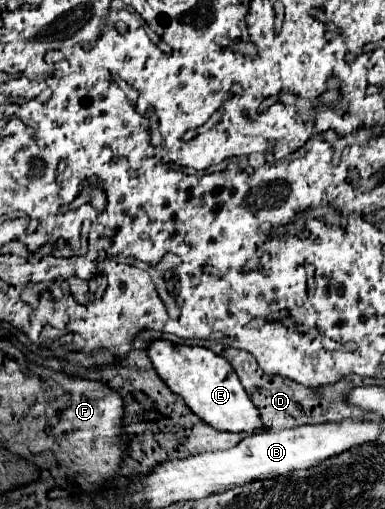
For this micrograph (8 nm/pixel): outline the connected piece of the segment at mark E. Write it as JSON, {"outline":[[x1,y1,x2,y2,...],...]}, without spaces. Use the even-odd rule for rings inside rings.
{"outline":[[164,340,152,342,148,348,148,356,158,376,166,382,166,386,174,394,182,396,186,406,212,428,220,432,244,432,244,434,264,432,258,408,248,398,234,368,224,356,214,354,212,350,202,346,178,346]]}

